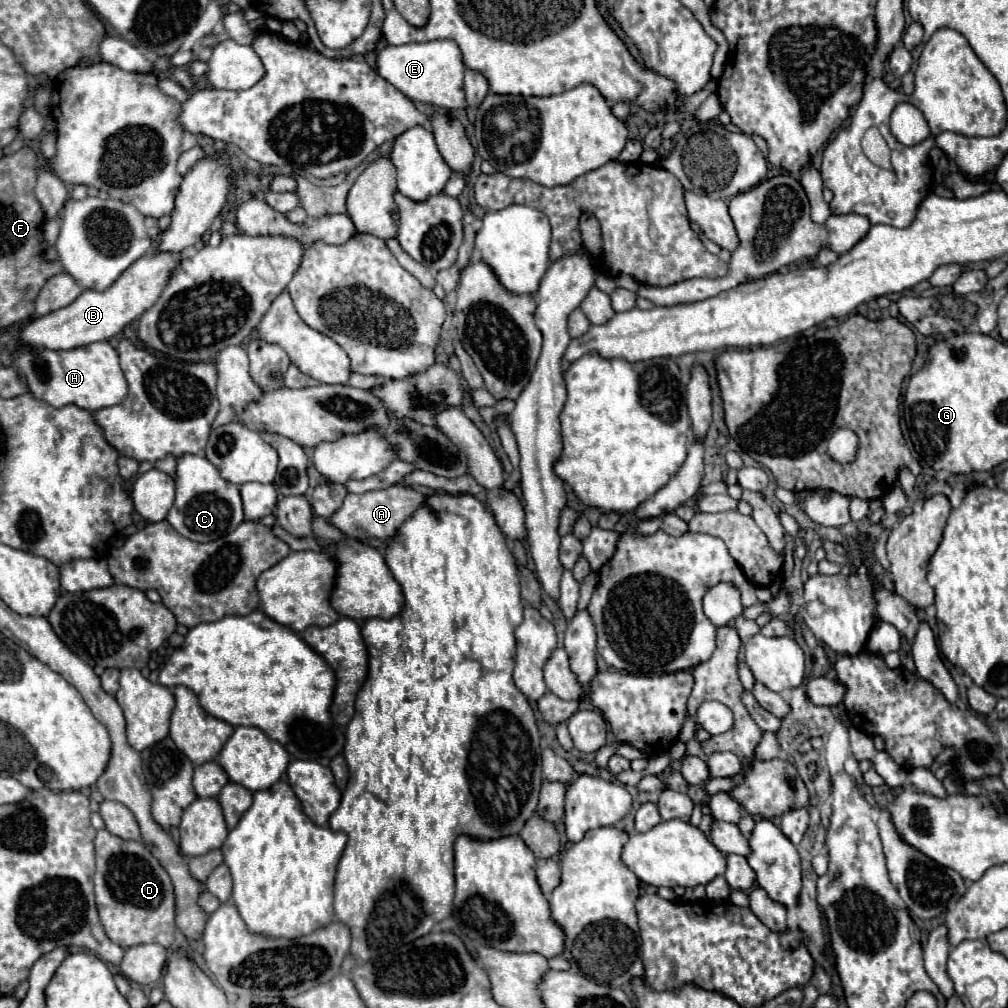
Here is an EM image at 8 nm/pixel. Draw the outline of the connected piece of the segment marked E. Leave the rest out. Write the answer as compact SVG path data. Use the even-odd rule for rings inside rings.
M427 41L427 43L407 43L407 45L387 45L377 53L375 71L379 77L389 81L403 95L415 103L431 103L437 109L459 109L465 107L463 97L463 73L465 65L461 61L459 47L455 41Z

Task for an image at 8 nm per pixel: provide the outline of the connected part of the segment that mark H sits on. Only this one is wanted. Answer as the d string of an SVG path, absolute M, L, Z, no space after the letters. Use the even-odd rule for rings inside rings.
M107 341L91 343L87 347L77 347L71 351L45 349L37 355L33 355L29 347L21 347L13 353L13 359L29 391L55 409L65 405L77 405L87 411L97 411L123 403L129 393L127 379L123 377L123 371L119 367L119 353Z

